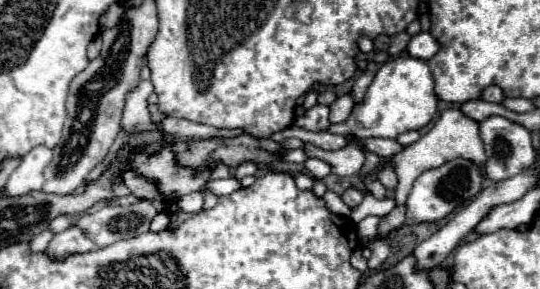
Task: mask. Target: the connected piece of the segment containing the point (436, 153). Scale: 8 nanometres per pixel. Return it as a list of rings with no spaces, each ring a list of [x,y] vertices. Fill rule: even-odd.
[[[451,108],[451,110],[445,110],[439,120],[433,124],[433,128],[429,132],[425,132],[415,144],[411,146],[405,146],[401,152],[389,156],[389,158],[383,158],[381,164],[371,172],[371,178],[377,180],[379,178],[379,172],[383,170],[383,166],[387,162],[391,162],[393,166],[393,172],[397,174],[399,178],[399,206],[405,204],[407,196],[409,196],[409,190],[413,186],[413,180],[425,172],[425,170],[431,170],[431,168],[439,168],[441,164],[445,162],[451,162],[455,158],[465,158],[469,162],[473,162],[481,176],[485,176],[485,164],[487,164],[487,156],[485,156],[485,148],[483,148],[483,140],[479,136],[479,122],[475,122],[473,118],[465,116],[459,108]]]

